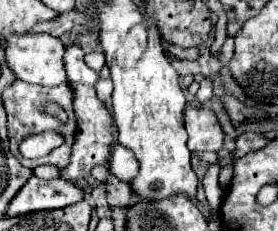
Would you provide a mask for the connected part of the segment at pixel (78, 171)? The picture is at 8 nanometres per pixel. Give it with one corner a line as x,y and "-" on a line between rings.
70,82
70,88
74,92
74,114
76,114
78,126
76,126
70,164
68,164
68,168
62,170
62,178
70,180
70,182
80,182
90,174
90,170
94,166
106,162
116,138
114,138
114,130
112,130
112,124
114,124
112,114
106,108
106,104
98,100
94,86
82,86
80,82

